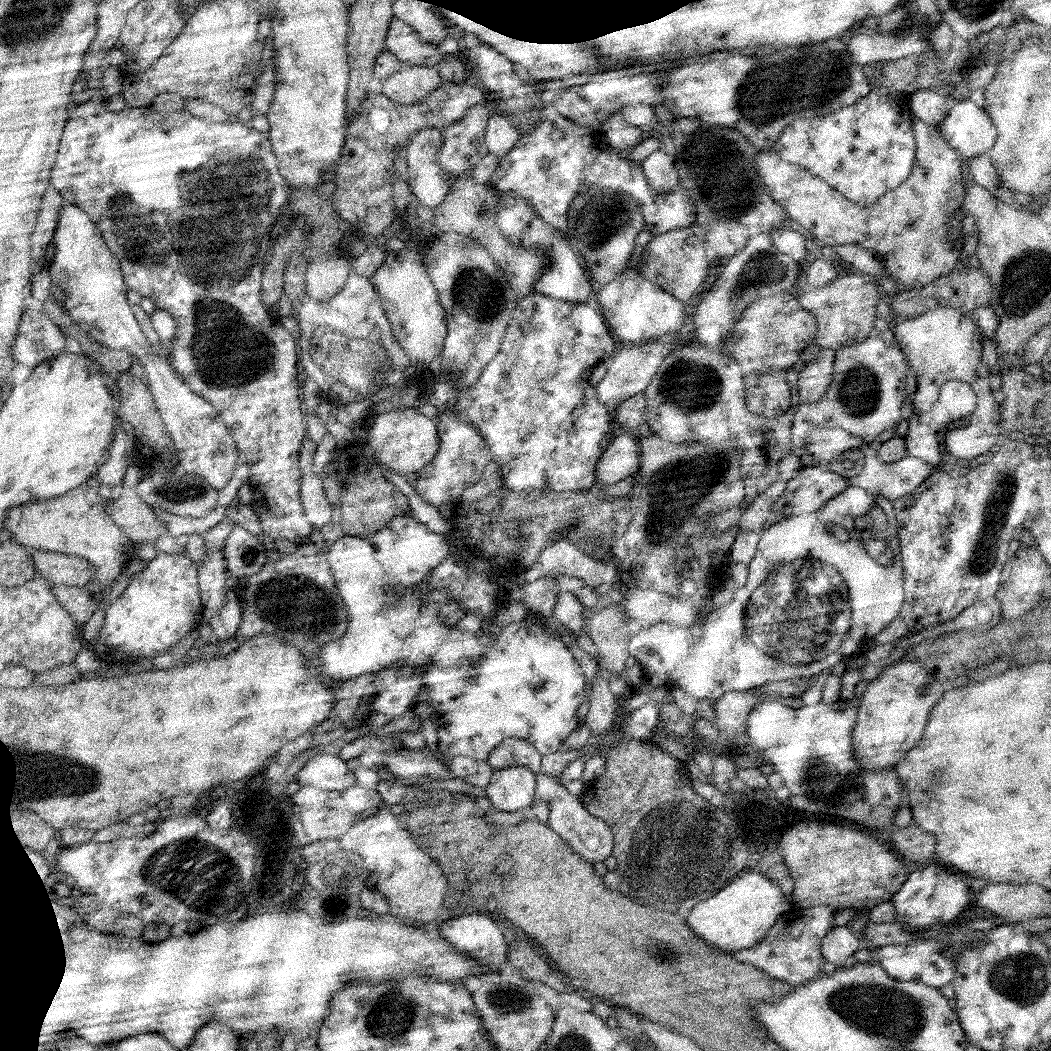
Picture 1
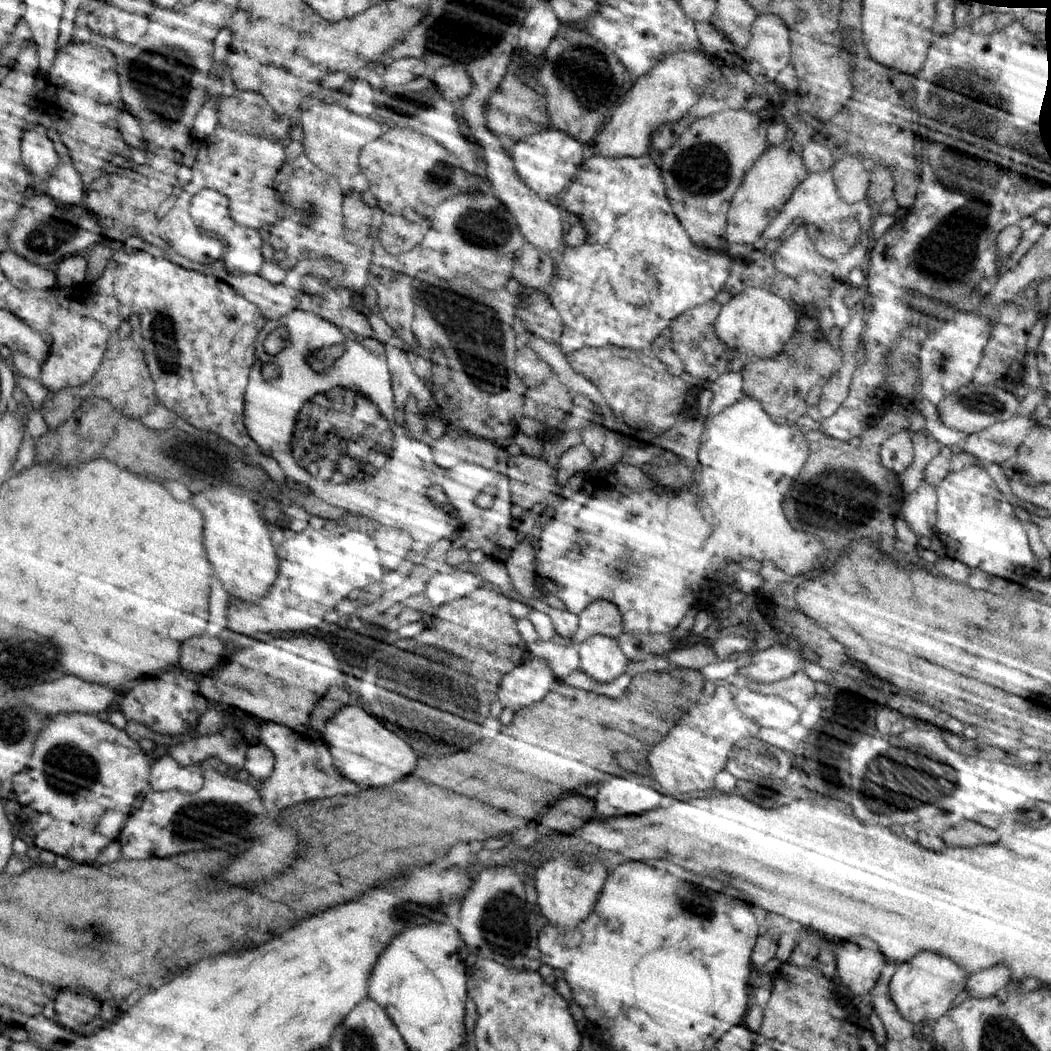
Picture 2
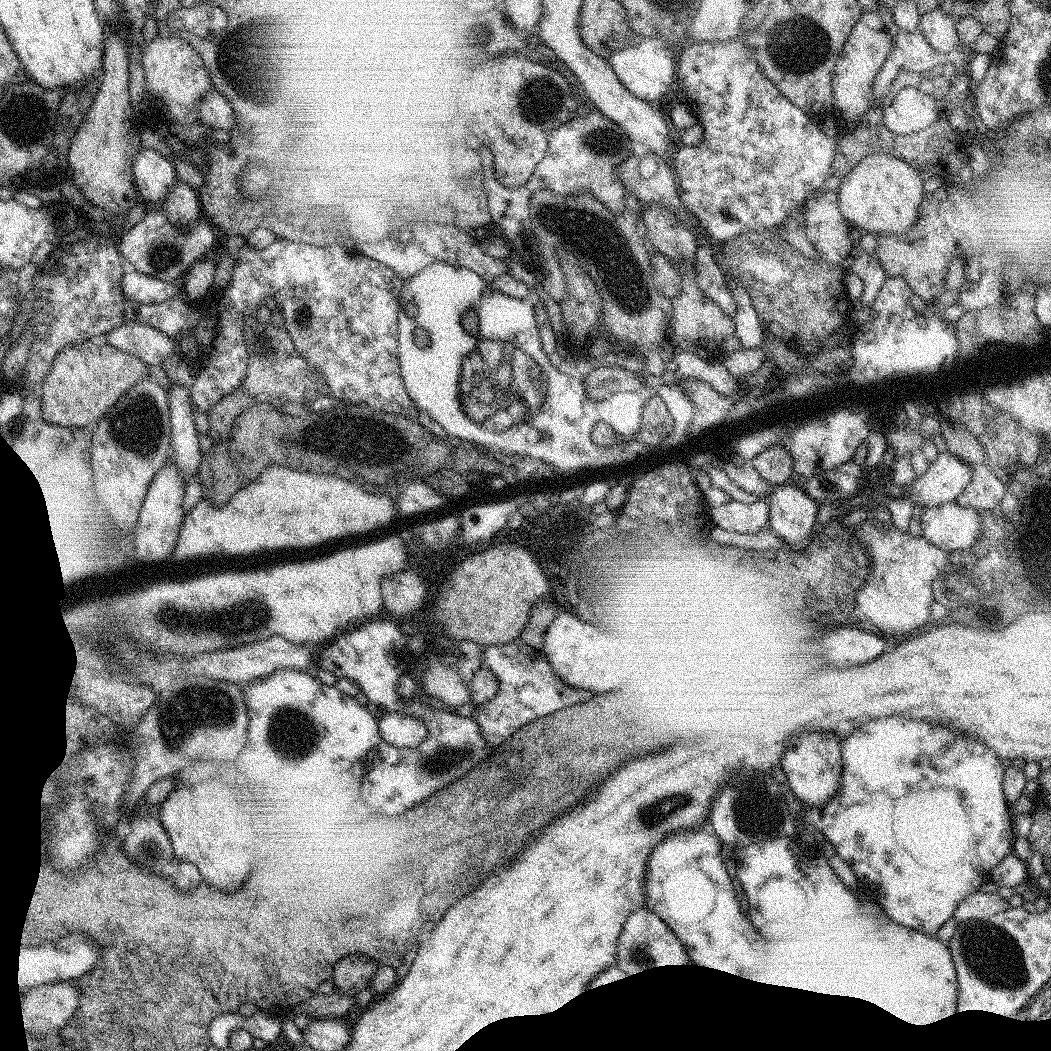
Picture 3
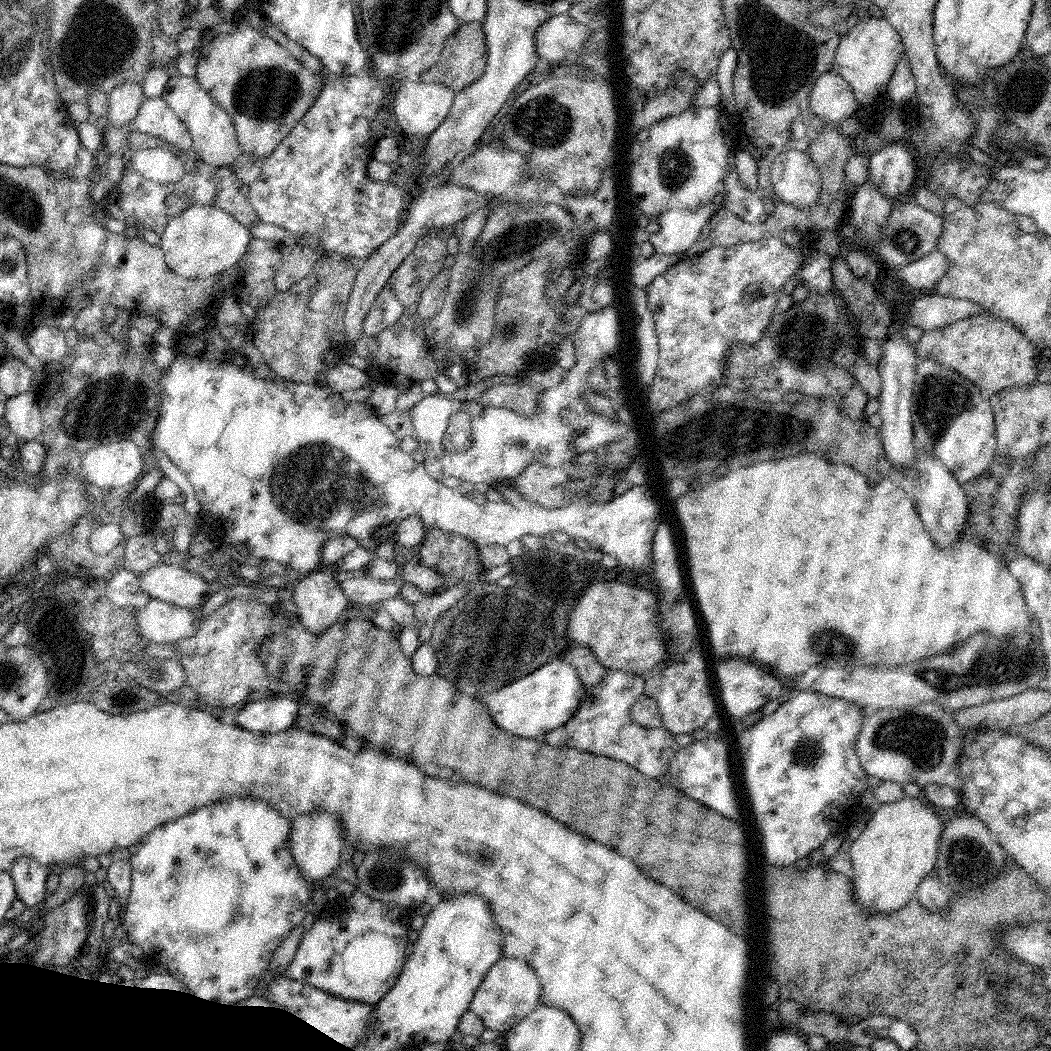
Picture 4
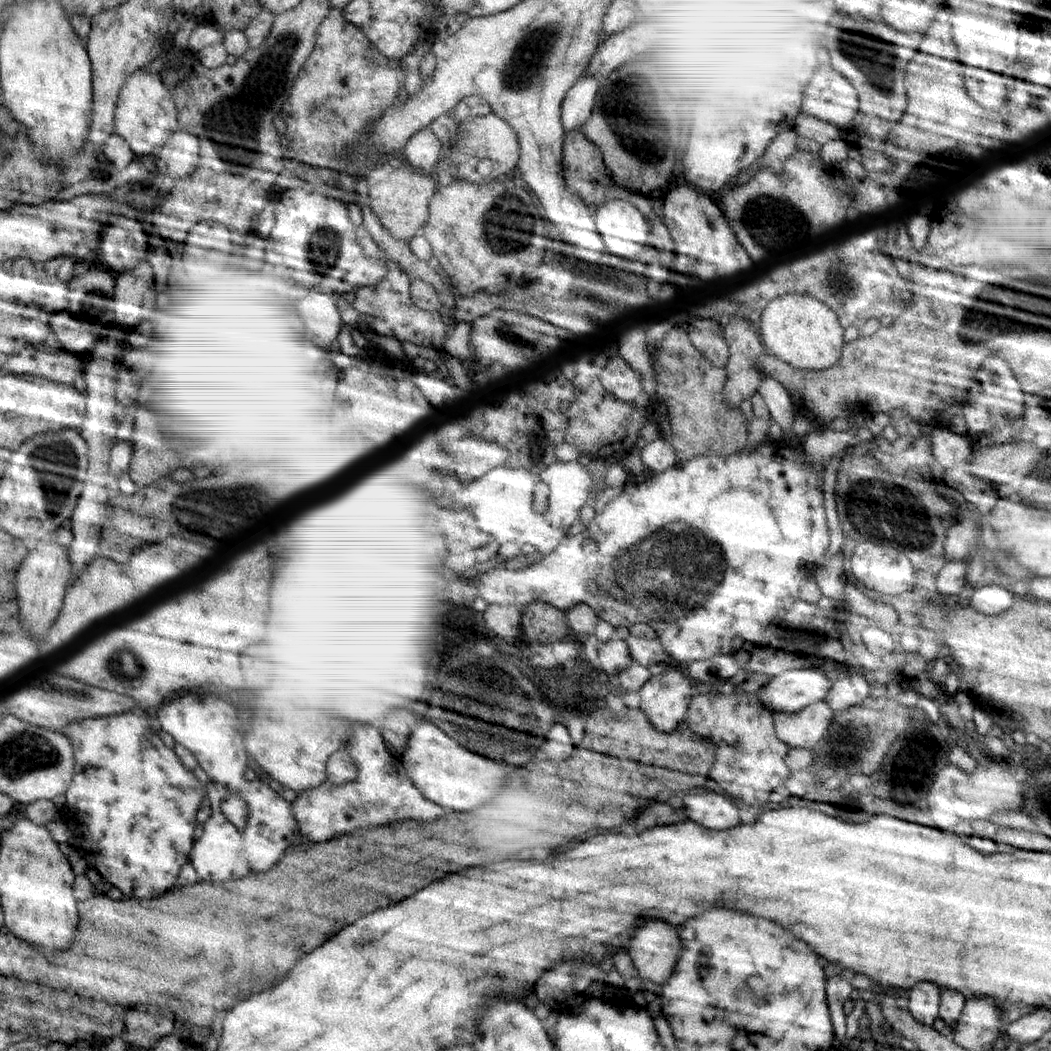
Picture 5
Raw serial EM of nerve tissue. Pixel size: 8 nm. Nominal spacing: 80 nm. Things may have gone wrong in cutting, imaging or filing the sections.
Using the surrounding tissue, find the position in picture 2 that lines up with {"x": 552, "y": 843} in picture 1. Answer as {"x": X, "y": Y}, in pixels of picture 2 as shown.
{"x": 554, "y": 702}

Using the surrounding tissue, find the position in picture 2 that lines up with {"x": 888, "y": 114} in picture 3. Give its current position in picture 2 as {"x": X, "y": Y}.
{"x": 777, "y": 255}

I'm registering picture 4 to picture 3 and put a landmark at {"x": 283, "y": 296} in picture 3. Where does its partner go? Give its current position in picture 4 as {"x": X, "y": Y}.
{"x": 774, "y": 291}

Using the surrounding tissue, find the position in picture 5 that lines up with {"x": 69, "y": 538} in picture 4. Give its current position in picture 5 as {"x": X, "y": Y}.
{"x": 912, "y": 646}

